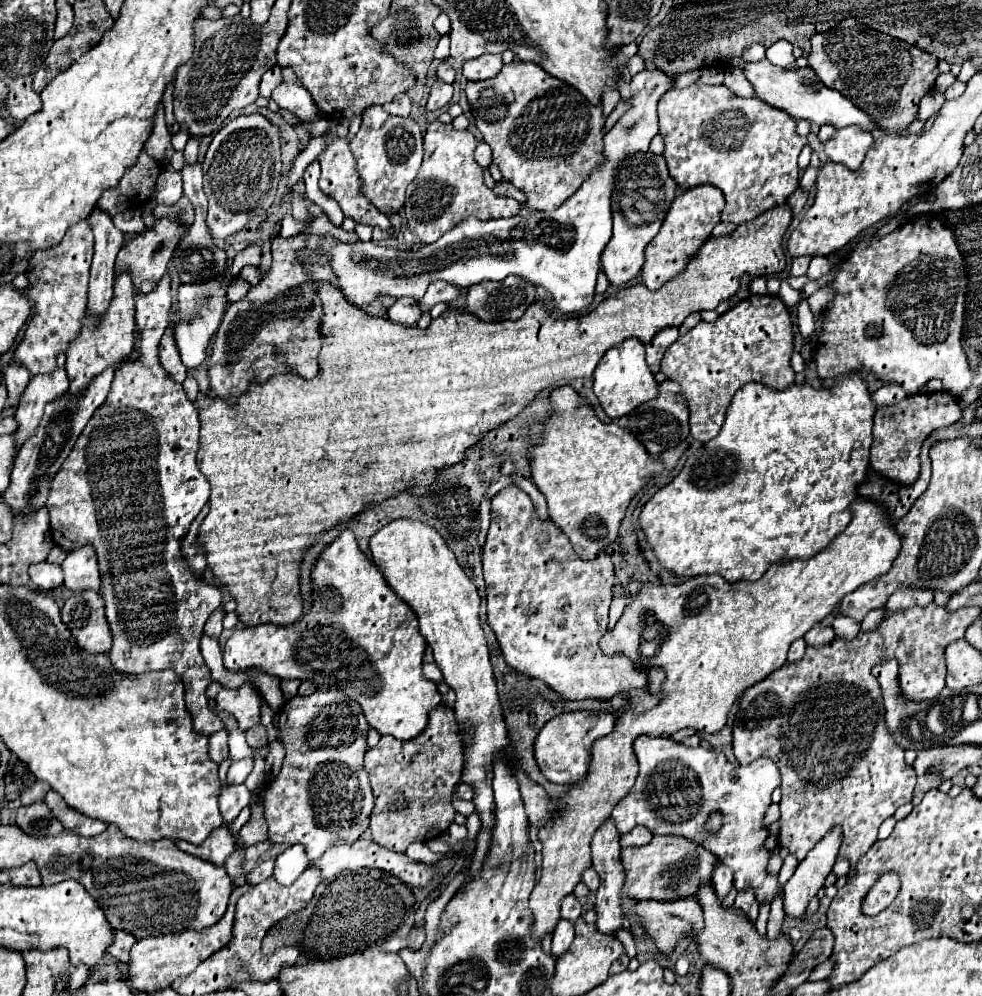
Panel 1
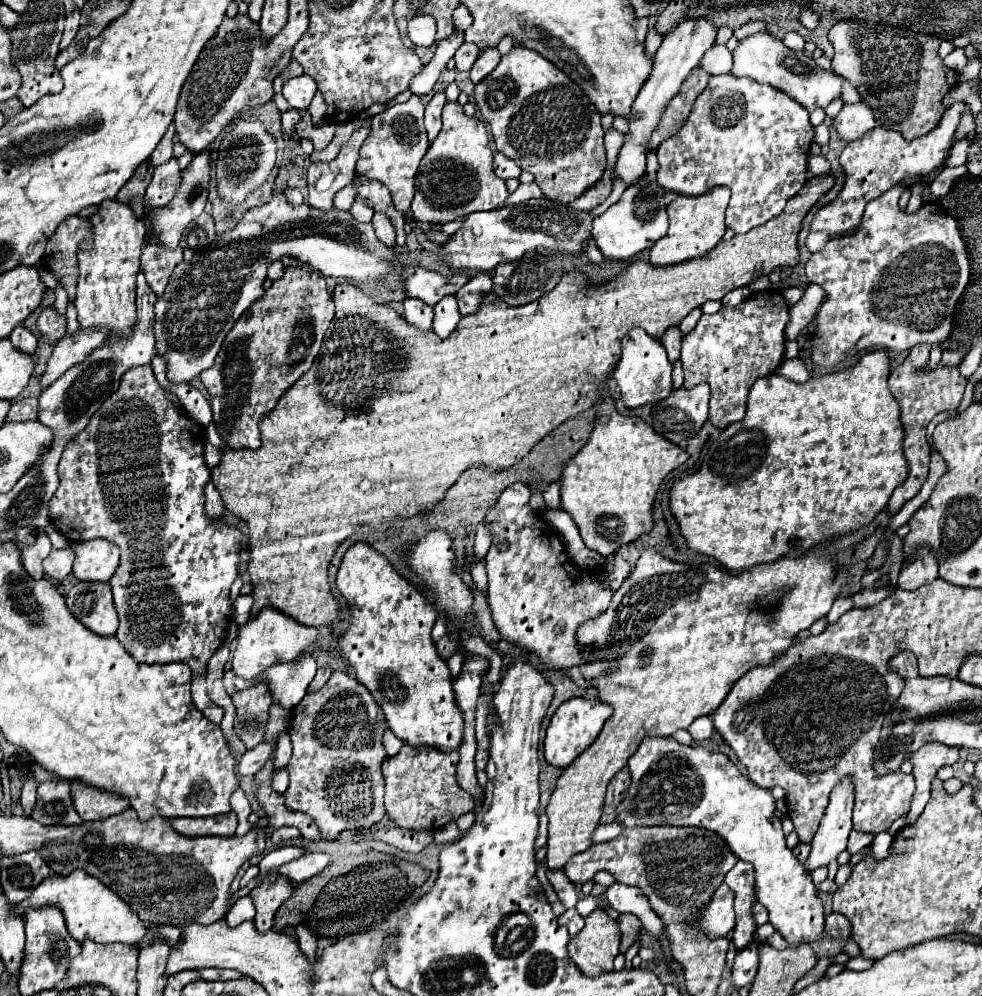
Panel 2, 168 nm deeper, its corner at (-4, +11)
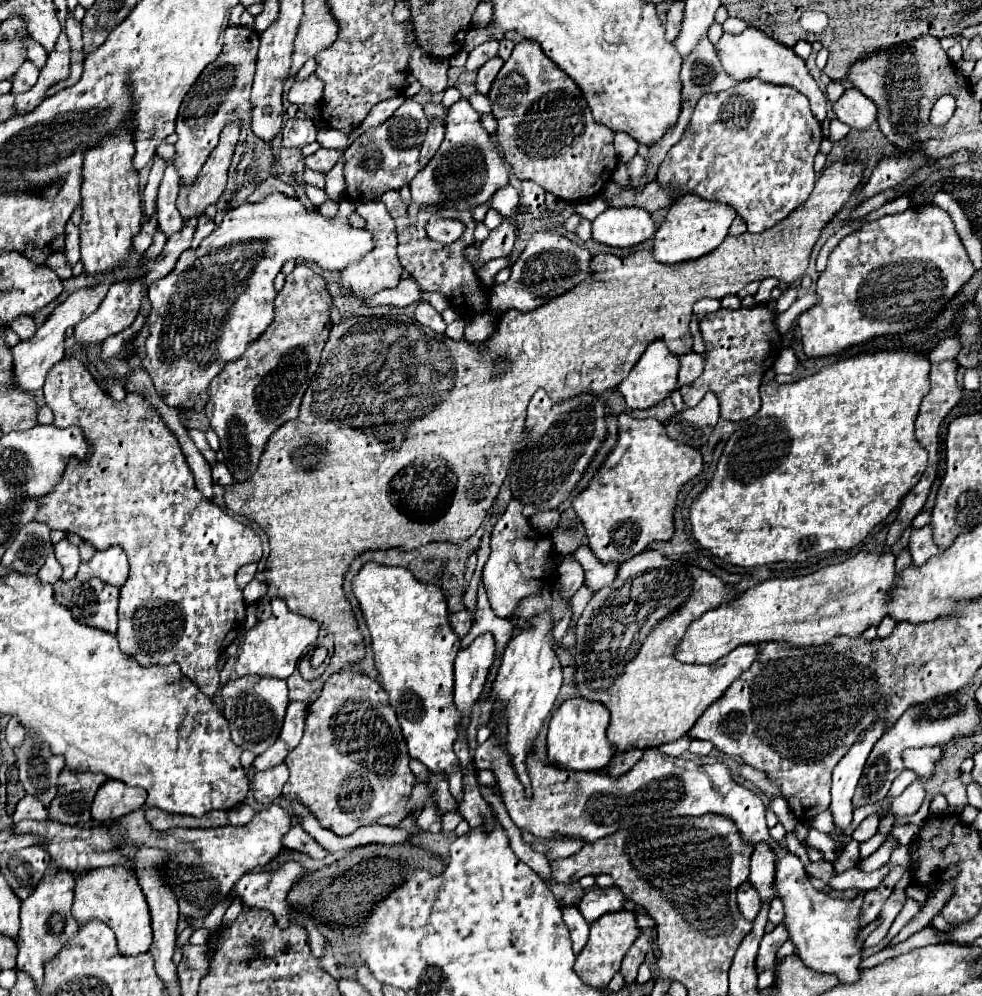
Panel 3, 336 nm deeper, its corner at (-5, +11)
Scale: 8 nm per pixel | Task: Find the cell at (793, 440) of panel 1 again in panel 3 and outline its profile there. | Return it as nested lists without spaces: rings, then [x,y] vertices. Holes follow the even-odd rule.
[[[872,352],[872,354],[858,354],[852,358],[842,358],[836,364],[830,364],[822,368],[818,374],[812,374],[808,378],[802,378],[792,384],[778,384],[774,380],[762,382],[760,396],[762,396],[762,408],[746,422],[740,424],[740,430],[736,430],[718,462],[716,476],[712,478],[712,484],[696,498],[690,510],[690,522],[694,538],[710,550],[714,556],[722,558],[728,564],[734,566],[760,566],[760,564],[772,564],[772,562],[802,562],[806,558],[812,558],[822,552],[830,550],[850,550],[856,544],[860,544],[870,530],[880,524],[890,512],[894,512],[900,504],[900,500],[910,492],[918,480],[922,478],[926,464],[928,464],[928,452],[922,448],[922,444],[916,440],[914,434],[914,422],[920,410],[922,398],[930,390],[930,362],[928,358],[920,354],[910,352]]]

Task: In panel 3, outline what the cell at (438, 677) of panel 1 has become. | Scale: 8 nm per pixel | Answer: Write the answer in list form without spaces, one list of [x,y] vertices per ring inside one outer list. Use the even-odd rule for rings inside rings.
[[[462,610],[462,612],[458,612],[458,614],[452,614],[452,616],[450,616],[450,622],[452,622],[454,632],[462,638],[462,636],[468,634],[468,630],[470,630],[470,626],[472,626],[472,612],[470,612],[470,610]]]

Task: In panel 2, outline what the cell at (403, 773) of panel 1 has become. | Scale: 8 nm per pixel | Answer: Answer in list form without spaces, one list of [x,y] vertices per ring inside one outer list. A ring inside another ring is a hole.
[[[403,742],[399,754],[385,758],[381,770],[385,778],[385,810],[389,820],[405,830],[439,830],[473,810],[473,798],[457,784],[455,770],[459,750],[441,752],[433,746],[411,746]]]

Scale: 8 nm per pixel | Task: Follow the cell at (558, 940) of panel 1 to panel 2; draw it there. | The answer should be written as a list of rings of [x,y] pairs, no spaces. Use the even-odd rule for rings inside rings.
[[[565,910],[561,916],[559,916],[559,924],[565,926],[569,930],[569,936],[575,936],[581,928],[583,928],[583,916],[579,916],[577,910]]]

